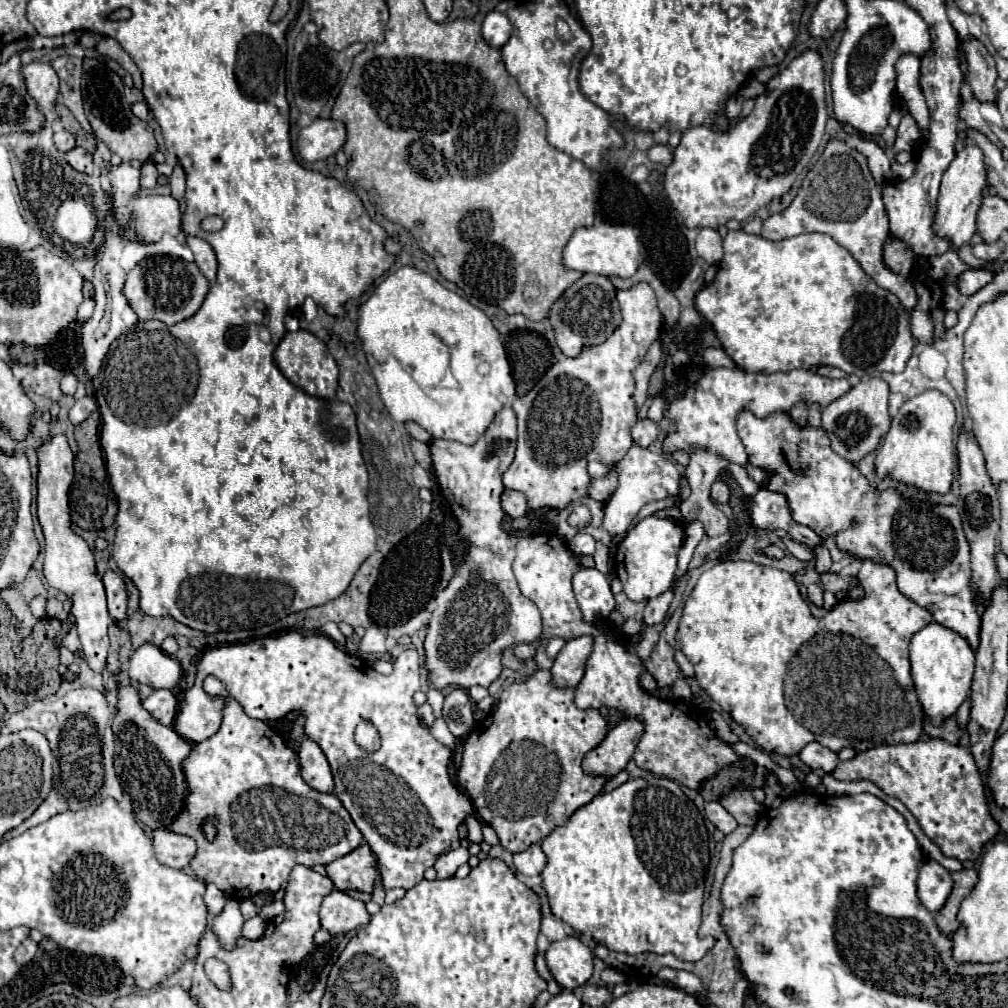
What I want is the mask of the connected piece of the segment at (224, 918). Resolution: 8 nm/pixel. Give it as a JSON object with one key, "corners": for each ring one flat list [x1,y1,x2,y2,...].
{"corners":[[230,900,226,904,226,908,222,910,222,914,218,914,214,918,212,930,218,934,222,946,226,950,232,950,236,946,236,940,242,936,242,924,244,924,244,918,240,914,238,902,236,900]]}

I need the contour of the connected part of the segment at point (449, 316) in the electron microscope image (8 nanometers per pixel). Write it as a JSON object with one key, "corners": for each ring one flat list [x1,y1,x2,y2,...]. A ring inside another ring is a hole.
{"corners":[[402,266,402,268,398,268,386,280,382,280,380,286,376,286,376,290,370,294,370,298,358,308,356,336,362,340,362,350,368,356,370,370,372,370,372,374,376,378,380,398,382,398,388,414,392,416,392,420,396,420,396,422,408,422,408,420,412,420,412,422,420,424,432,438,444,438,444,440,456,440,456,442,462,442,462,444,474,444,480,438,480,434,484,434,484,430,488,428,488,424,494,420,496,412,502,410,506,406,506,402,516,396,516,382,512,378,512,366,508,362,504,344,500,342,500,334,498,334,496,326,492,324,492,320,486,316,486,312,482,312,480,308,472,306,466,298,462,298,456,292,444,288,428,272,418,270,414,266]]}

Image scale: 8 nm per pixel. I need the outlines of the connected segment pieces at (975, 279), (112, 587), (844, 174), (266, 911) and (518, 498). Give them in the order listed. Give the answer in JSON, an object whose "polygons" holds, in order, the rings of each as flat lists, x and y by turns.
{"polygons":[[[966,270,958,278,958,290,960,290,960,294,972,296,982,286,986,286,988,282,992,282,992,278,994,278,994,274,986,272,986,270]],[[106,570,102,580,108,594,108,612,112,620,124,624,126,622,126,582,120,574,112,570]],[[830,140,812,166,808,176,804,178,800,192,792,200,792,204,780,212,772,214,764,220,762,238,766,240,782,240,806,232,820,232,832,236,840,246,844,246,862,270,880,286,898,296,900,304,906,312,912,312,918,302,918,294,910,278,894,274,882,260,882,246,890,236,890,224,886,216,884,202,880,202,880,188,868,170,868,160,854,148,848,148,840,140]],[[279,890,276,892,274,894,274,901,270,904,264,905,259,912,259,916,264,920,269,921,284,912,284,903,282,902,283,896,284,891]],[[504,490,502,494,502,508,508,516,512,518,520,518,526,514,526,498,522,492,516,492,516,490]]]}

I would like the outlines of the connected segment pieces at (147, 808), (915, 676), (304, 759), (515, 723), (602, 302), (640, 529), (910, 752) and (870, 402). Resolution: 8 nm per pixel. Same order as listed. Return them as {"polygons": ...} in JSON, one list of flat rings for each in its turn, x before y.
{"polygons":[[[118,684,118,706,112,720,114,730,114,772,132,800,138,820,150,830,166,830,184,810,188,786,184,786,182,762,192,752,192,744,174,728,160,724,140,706,138,690,132,684]],[[930,622,912,636,910,666,912,666,912,682,918,694,918,702,924,714,928,716,928,720,934,726,940,726,946,718,958,712,960,704,970,694,972,674,974,674,974,650,954,630,948,630,938,622]],[[306,738,302,742,298,760,300,760,300,768,302,768,302,778,304,778,304,782,308,782,308,786,312,786,318,792,328,792,328,794,334,792,334,782,332,782,328,760,326,760,322,748,314,740]],[[536,670,526,682,504,688,500,704,482,726,468,734,462,746,458,782,470,794,478,816,494,828,500,844,510,852,522,852,530,844,542,842,554,828,564,826,578,808,598,796,608,778,588,776,582,770,582,758,604,740,606,732,608,722,598,710,578,710,574,704,574,690,554,686,548,670]],[[584,274,578,282,574,282,552,306,550,324,556,334,556,344,566,356,578,356,584,346,602,344,614,330,620,326,620,304,616,300,614,284,604,276]],[[654,516,640,520,632,530,628,530,628,534,618,544,614,562,616,574,620,576,624,592,630,600,634,602,650,600,672,586,676,572,676,554,682,546,682,540,684,540,684,526]],[[940,738,918,740,910,744,882,744,858,752,852,760,840,762,832,772,836,780,870,780,884,794,898,798,918,820,924,834,944,852,944,856,976,860,986,842,998,834,998,824,990,816,984,784,974,756]],[[866,378,852,386,842,398,834,400,822,410,822,428,830,438,832,450,848,462,856,464,866,454,878,448,882,436,890,428,890,414,888,414,888,384,882,378]]]}

